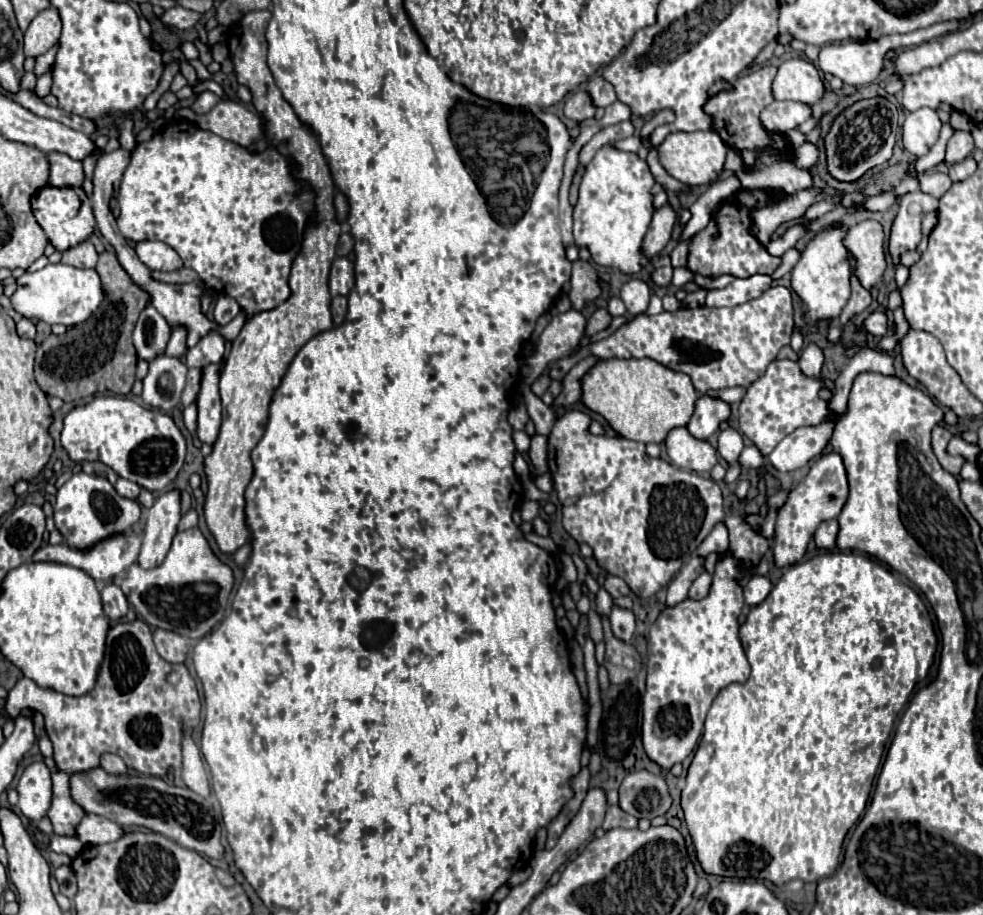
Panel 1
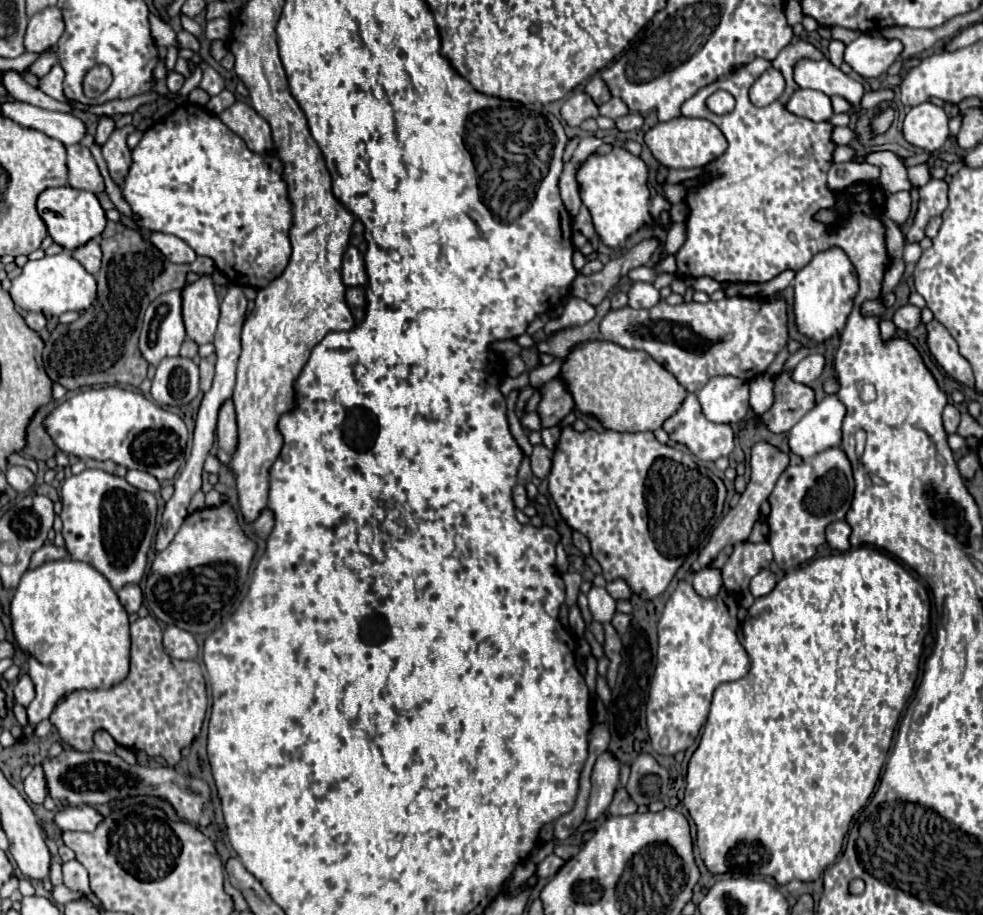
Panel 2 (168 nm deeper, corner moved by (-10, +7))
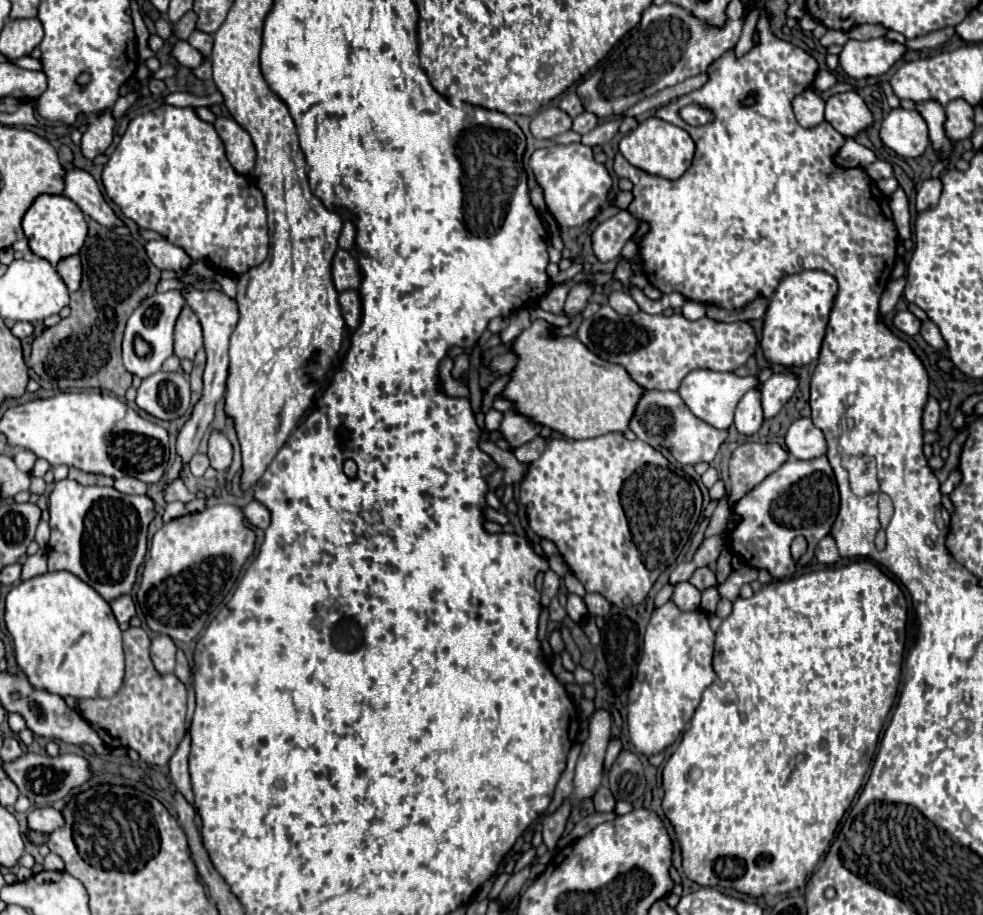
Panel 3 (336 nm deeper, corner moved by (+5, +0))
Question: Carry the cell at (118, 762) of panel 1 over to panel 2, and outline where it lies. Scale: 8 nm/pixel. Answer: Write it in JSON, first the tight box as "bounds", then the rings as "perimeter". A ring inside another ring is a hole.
{"bounds":[95,732,117,752],"perimeter":[[[97,732],[95,734],[95,746],[101,750],[101,752],[115,752],[117,748],[117,742],[107,734],[107,732]]]}

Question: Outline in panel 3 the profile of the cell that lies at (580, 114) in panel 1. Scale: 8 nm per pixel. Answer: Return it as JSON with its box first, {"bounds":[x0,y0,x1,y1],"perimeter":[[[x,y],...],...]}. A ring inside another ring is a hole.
{"bounds":[530,107,572,139],"perimeter":[[[548,107],[530,121],[530,133],[536,139],[554,139],[560,133],[566,133],[570,127],[572,119],[558,107]]]}

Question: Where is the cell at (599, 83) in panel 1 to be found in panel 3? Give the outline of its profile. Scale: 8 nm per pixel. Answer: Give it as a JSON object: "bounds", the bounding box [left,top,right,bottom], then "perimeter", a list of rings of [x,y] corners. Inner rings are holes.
{"bounds":[558,91,584,117],"perimeter":[[[568,91],[568,93],[560,99],[558,107],[560,107],[564,113],[568,113],[570,117],[576,117],[576,115],[580,115],[580,113],[584,111],[584,109],[582,109],[582,103],[580,103],[580,99],[578,99],[578,95],[576,95],[574,91]]]}

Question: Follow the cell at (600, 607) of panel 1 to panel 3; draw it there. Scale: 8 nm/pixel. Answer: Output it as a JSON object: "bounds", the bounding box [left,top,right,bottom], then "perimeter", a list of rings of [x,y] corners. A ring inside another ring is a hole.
{"bounds":[566,593,588,623],"perimeter":[[[574,593],[568,595],[566,611],[568,611],[568,617],[570,617],[572,621],[576,621],[576,623],[582,623],[582,621],[586,619],[586,613],[588,613],[582,597],[578,597],[578,595],[574,595]]]}

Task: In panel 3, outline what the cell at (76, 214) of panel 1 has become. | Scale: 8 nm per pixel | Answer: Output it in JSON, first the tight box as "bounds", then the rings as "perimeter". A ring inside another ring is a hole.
{"bounds":[22,195,88,265],"perimeter":[[[40,195],[26,211],[22,227],[32,253],[50,261],[52,265],[58,265],[60,259],[76,255],[82,249],[88,233],[82,211],[66,195]]]}

